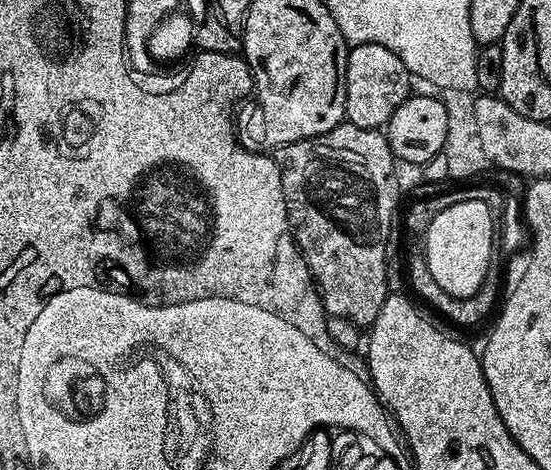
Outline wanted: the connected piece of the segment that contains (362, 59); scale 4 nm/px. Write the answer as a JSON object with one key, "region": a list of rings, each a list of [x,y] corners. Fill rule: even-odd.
{"region":[[[380,44],[351,45],[346,56],[345,121],[356,128],[369,130],[385,127],[392,112],[400,108],[404,99],[411,97],[410,82],[412,83],[412,76],[396,52]]]}

